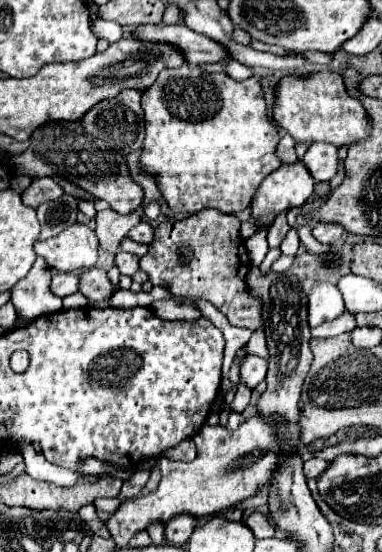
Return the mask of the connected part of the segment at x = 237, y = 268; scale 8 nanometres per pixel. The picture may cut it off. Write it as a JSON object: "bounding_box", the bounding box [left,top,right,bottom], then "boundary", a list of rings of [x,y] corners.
{"bounding_box":[140,210,262,330],"boundary":[[[202,210],[182,220],[160,222],[148,252],[140,258],[140,270],[148,274],[152,286],[162,286],[176,298],[206,300],[214,304],[230,324],[262,330],[262,300],[250,294],[246,274],[250,258],[240,238],[240,218],[218,210]]]}

